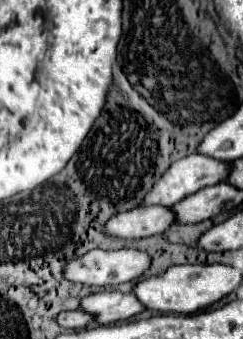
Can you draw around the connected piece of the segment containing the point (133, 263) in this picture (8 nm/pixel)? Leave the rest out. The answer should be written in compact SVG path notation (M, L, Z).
M93 249L83 257L73 257L63 267L63 277L79 285L119 285L133 281L149 267L149 255L135 249L103 251Z

